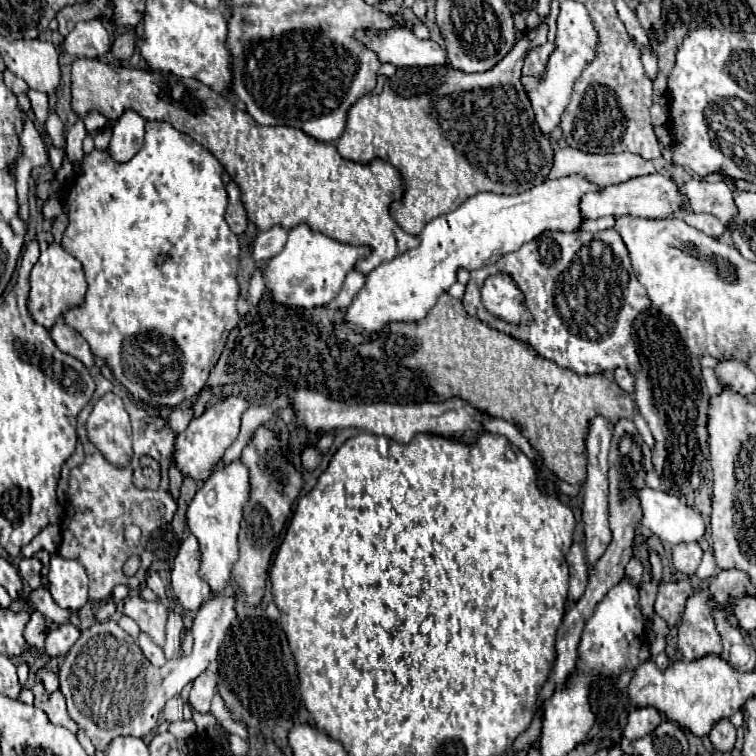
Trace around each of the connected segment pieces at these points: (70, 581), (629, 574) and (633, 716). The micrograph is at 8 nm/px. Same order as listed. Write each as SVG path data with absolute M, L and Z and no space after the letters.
M53 555L47 579L53 601L59 607L77 611L87 603L87 573L75 559Z
M633 557L633 559L627 563L627 567L625 567L625 577L629 579L629 583L639 585L641 575L643 575L643 565L641 565L641 561L639 561L637 557Z
M643 707L643 709L633 709L629 713L629 721L627 721L627 727L623 731L623 737L635 741L635 739L643 739L645 735L653 733L659 723L661 723L661 715L657 709L653 707Z

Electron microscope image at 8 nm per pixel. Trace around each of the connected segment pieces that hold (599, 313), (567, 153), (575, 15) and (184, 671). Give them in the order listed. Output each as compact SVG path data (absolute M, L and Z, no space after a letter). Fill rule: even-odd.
M615 229L599 233L575 231L545 231L537 239L525 243L521 249L503 255L495 265L471 271L465 289L463 305L469 315L479 317L489 327L529 343L541 357L555 361L559 367L571 369L577 375L597 375L627 367L635 373L635 401L641 417L647 421L657 445L653 449L655 471L661 473L665 465L665 431L653 407L648 375L640 375L641 365L631 337L631 325L639 313L651 307L645 287L637 281L627 247ZM507 273L523 293L529 309L529 325L513 325L489 313L481 301L481 289L491 275Z
M573 147L559 149L555 153L553 169L549 177L557 179L563 175L585 175L587 179L593 179L593 183L601 187L619 185L633 177L655 173L655 167L651 161L641 159L633 153L619 153L619 155L591 155L577 151Z
M577 1L561 3L559 21L557 21L557 49L553 51L553 55L549 59L545 79L537 81L533 77L523 77L523 87L527 89L527 95L531 99L537 125L545 135L549 135L559 125L561 113L569 105L575 79L581 75L583 67L595 57L595 45L597 45L597 33L595 33L595 27L593 27L585 7Z
M215 595L207 599L199 607L191 627L195 635L191 655L167 661L161 669L153 667L145 659L139 645L111 619L103 623L93 623L89 629L81 631L81 637L67 653L59 671L59 689L67 699L67 711L71 719L79 727L83 727L95 749L105 753L115 737L147 737L147 733L157 727L159 713L165 703L171 697L179 695L183 687L197 679L217 657L225 633L235 619L233 605L233 597Z

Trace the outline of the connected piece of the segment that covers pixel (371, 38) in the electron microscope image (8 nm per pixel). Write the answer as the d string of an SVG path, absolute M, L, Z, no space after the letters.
M357 29L355 39L377 53L381 63L395 67L427 67L445 65L445 49L435 41L417 39L409 29Z

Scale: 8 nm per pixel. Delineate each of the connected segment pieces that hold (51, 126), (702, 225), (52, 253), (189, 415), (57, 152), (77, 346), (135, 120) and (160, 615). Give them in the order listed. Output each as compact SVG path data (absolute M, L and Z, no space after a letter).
M49 109L49 117L45 121L45 129L49 131L53 145L65 145L63 143L63 123L59 119L59 115L55 113L55 109Z
M685 213L683 221L711 237L721 237L725 233L725 227L719 219L713 219L713 215L703 215L703 213Z
M53 243L47 251L41 253L41 259L35 263L31 271L31 291L29 291L29 311L33 319L43 325L45 329L51 329L63 315L75 307L81 307L85 301L85 275L83 265L69 255L61 245Z
M183 405L183 407L179 407L179 409L173 409L173 413L169 415L167 423L169 423L169 427L173 427L175 433L181 433L191 419L193 419L193 407Z
M51 147L51 149L49 149L49 159L51 159L53 173L61 169L61 165L63 165L63 157L65 157L65 149L63 149L63 147Z
M65 321L57 323L57 327L53 327L49 333L51 333L51 339L55 341L55 345L63 353L69 353L69 355L77 357L89 369L95 367L95 361L93 361L93 353L89 349L89 343L73 327L69 327Z
M125 111L113 123L113 135L109 141L109 155L117 163L131 161L137 151L143 147L145 121L135 111Z
M129 597L125 601L123 613L131 617L143 633L147 633L159 647L165 645L165 631L167 631L167 607L159 601L147 603L139 597Z

